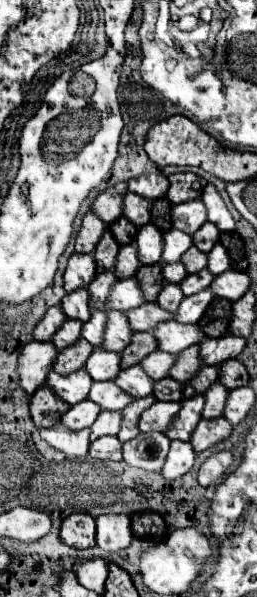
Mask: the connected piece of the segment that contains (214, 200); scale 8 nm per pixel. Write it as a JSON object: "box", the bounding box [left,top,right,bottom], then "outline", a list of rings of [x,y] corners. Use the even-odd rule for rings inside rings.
{"box":[202,184,234,232],"outline":[[[208,184],[204,188],[204,194],[202,194],[202,202],[206,204],[208,208],[208,220],[212,224],[216,224],[220,230],[224,232],[232,232],[234,230],[234,218],[232,214],[228,212],[222,196],[216,192],[216,188],[212,184]]]}

